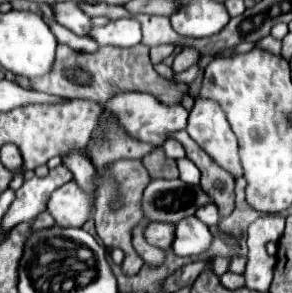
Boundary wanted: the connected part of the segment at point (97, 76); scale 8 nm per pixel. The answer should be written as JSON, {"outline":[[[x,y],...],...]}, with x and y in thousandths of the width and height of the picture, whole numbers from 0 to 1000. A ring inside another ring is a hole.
{"outline":[[[199,154],[192,167],[192,208],[185,208],[185,249],[164,249],[158,263],[116,263],[103,270],[103,304],[144,311],[164,324],[199,324],[226,338],[315,338],[329,352],[356,352],[390,317],[438,317],[438,311],[479,311],[514,317],[541,331],[562,358],[603,358],[623,345],[630,324],[644,324],[637,283],[596,283],[575,270],[555,270],[507,195],[507,160],[466,154],[445,167],[404,167],[404,160],[342,160],[322,181],[288,174],[247,174],[226,154]]]}

